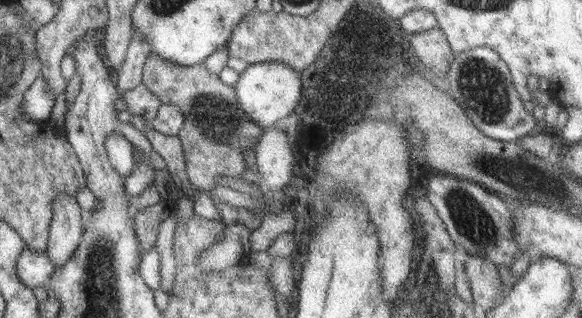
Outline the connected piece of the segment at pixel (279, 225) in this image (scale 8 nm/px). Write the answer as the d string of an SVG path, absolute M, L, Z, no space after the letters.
M286 206L282 214L266 215L260 227L249 235L252 255L255 256L260 251L267 251L278 236L294 231L296 221L295 210L292 209L292 206L290 208Z

